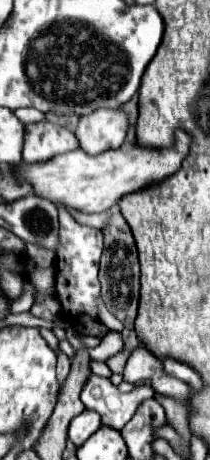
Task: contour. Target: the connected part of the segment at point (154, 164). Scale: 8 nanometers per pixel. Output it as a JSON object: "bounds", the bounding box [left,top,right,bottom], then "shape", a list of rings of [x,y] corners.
{"bounds":[19,130,193,212],"shape":[[[177,130],[173,146],[163,150],[147,148],[137,142],[127,144],[127,148],[107,150],[97,156],[89,156],[83,150],[73,150],[37,166],[21,162],[19,174],[23,174],[23,178],[27,178],[35,186],[35,194],[49,198],[51,202],[65,202],[67,206],[77,208],[81,212],[105,212],[125,194],[157,186],[157,182],[163,182],[167,176],[175,174],[181,168],[183,158],[189,154],[191,140],[193,138],[189,132]]]}

